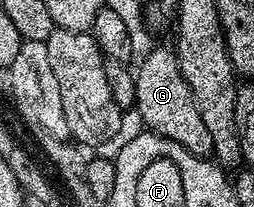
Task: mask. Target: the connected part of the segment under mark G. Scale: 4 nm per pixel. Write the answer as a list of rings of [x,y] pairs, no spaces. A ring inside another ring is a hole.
[[[160,45],[153,46],[152,51],[142,63],[135,68],[136,77],[136,105],[135,114],[140,114],[140,119],[145,123],[147,130],[154,135],[161,135],[170,141],[174,141],[178,145],[182,145],[182,149],[186,149],[195,155],[205,157],[212,155],[212,142],[210,141],[210,132],[206,129],[206,124],[202,122],[202,116],[198,114],[198,105],[194,105],[194,97],[190,93],[190,85],[186,85],[186,81],[180,72],[180,66],[176,60],[175,50],[168,51]]]

